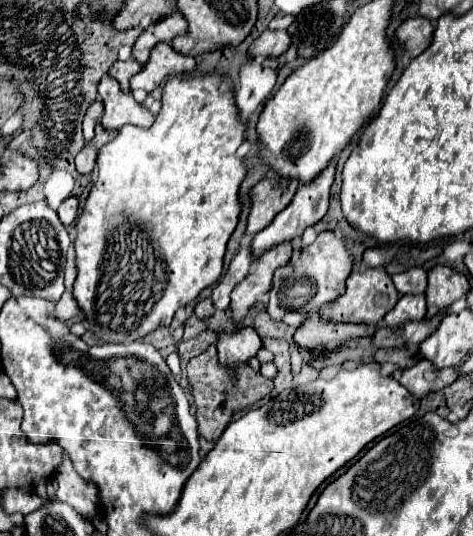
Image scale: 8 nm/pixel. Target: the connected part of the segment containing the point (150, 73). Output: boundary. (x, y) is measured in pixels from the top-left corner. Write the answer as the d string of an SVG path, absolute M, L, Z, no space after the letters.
M161 42L153 46L149 62L141 68L139 74L131 78L131 90L147 90L153 92L161 80L173 76L173 74L185 74L195 68L195 58L183 56L171 48L171 44Z

